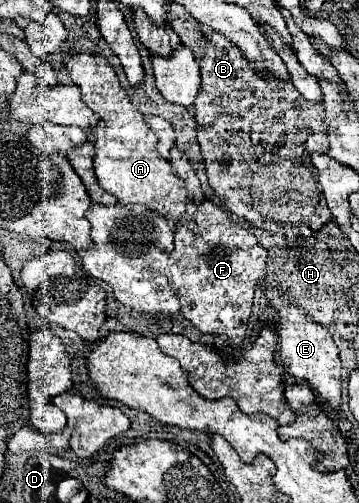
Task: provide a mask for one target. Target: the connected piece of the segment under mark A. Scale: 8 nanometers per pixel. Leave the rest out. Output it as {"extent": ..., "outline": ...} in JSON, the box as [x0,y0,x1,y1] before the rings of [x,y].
{"extent":[64,53,190,227],"outline":[[[80,53],[64,59],[64,67],[70,75],[72,83],[78,85],[82,101],[86,103],[100,121],[92,127],[94,139],[94,169],[102,189],[116,195],[120,203],[142,203],[162,213],[172,223],[180,221],[190,227],[190,219],[186,219],[186,193],[184,183],[176,173],[172,173],[172,165],[160,157],[156,145],[158,137],[146,125],[142,113],[130,103],[126,91],[122,89],[112,65],[102,55]]]}

